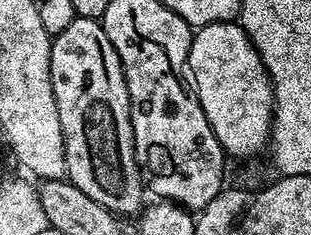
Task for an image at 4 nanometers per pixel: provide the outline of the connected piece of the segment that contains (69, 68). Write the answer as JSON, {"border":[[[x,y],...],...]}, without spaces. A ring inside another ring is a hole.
{"border":[[[77,16],[64,31],[59,31],[52,38],[51,87],[55,91],[55,107],[59,107],[59,123],[63,127],[68,181],[79,187],[83,195],[91,195],[95,203],[103,203],[107,211],[122,218],[136,218],[143,209],[143,182],[135,159],[127,83],[119,55],[115,47],[111,47],[111,39],[107,39],[107,31],[100,20]]]}

